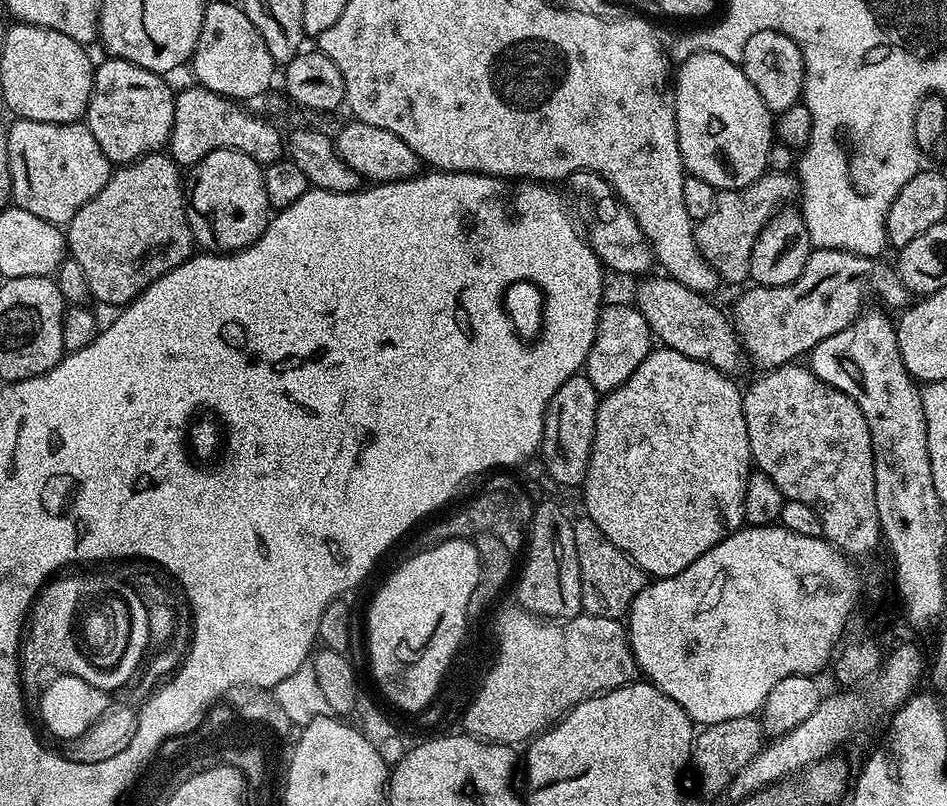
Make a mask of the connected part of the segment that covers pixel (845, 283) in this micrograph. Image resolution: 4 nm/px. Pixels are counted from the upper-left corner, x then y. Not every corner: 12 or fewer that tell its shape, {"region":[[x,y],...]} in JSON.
{"region":[[817,248],[802,274],[749,287],[734,327],[760,370],[807,357],[868,299],[905,307],[876,258]]}

